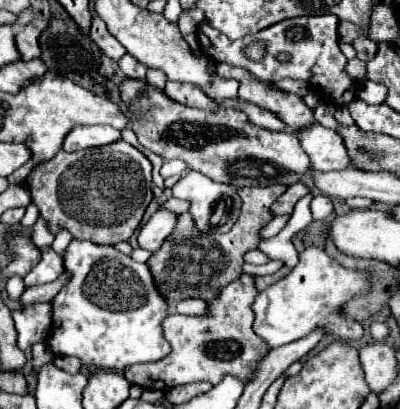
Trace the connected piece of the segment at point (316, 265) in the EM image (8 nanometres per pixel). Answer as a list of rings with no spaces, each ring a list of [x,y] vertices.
[[[309,247],[303,253],[299,253],[299,263],[287,277],[279,279],[265,291],[257,293],[253,301],[253,313],[255,313],[253,331],[269,345],[269,349],[277,349],[281,345],[305,337],[317,325],[323,327],[325,333],[333,333],[339,339],[355,341],[363,335],[363,327],[357,321],[347,319],[341,313],[341,307],[351,297],[363,293],[367,287],[369,283],[365,273],[345,269],[337,261],[333,261],[323,249]]]

